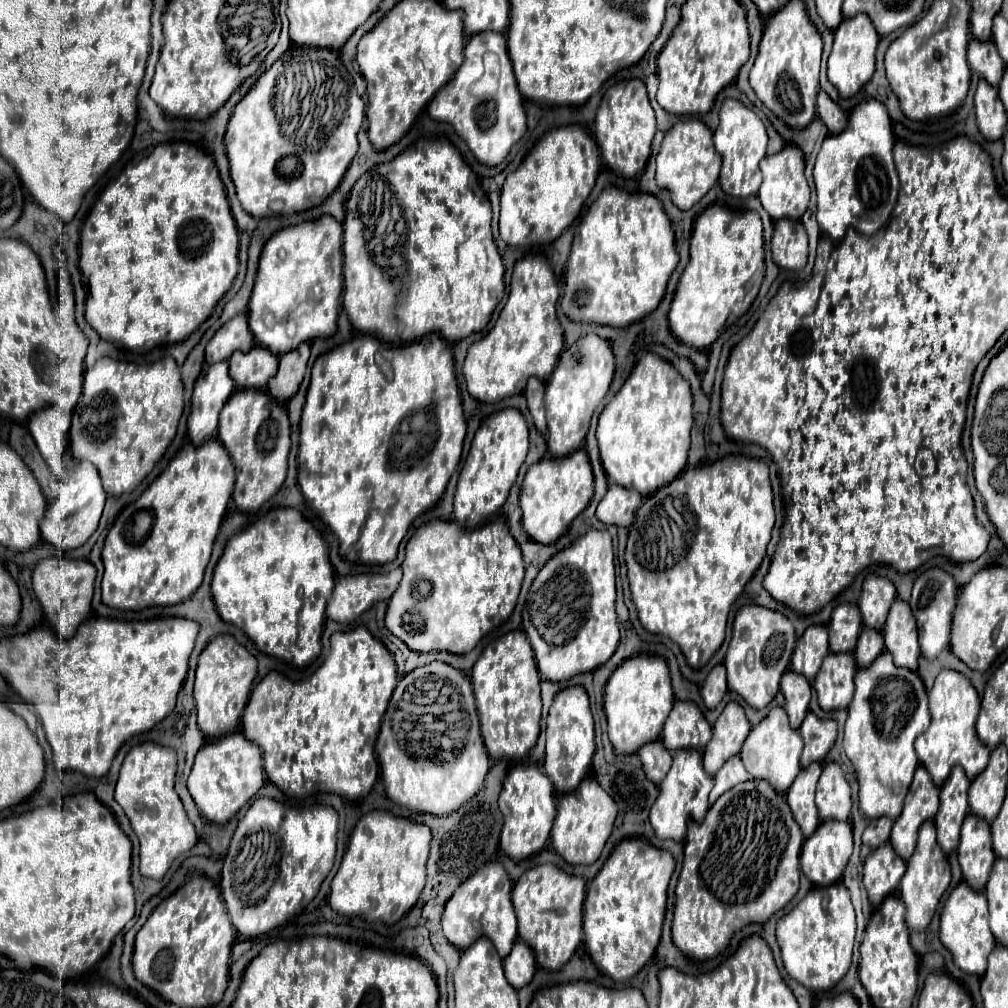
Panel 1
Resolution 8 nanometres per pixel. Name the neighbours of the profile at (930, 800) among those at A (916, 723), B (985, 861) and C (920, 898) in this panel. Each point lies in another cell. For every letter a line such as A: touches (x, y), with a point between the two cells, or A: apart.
A: touches (906, 793)
B: apart
C: touches (917, 837)

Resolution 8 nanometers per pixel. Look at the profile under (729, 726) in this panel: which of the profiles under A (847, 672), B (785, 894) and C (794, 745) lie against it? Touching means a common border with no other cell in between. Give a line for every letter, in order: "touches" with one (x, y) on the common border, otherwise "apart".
A: apart
B: apart
C: touches (744, 741)

